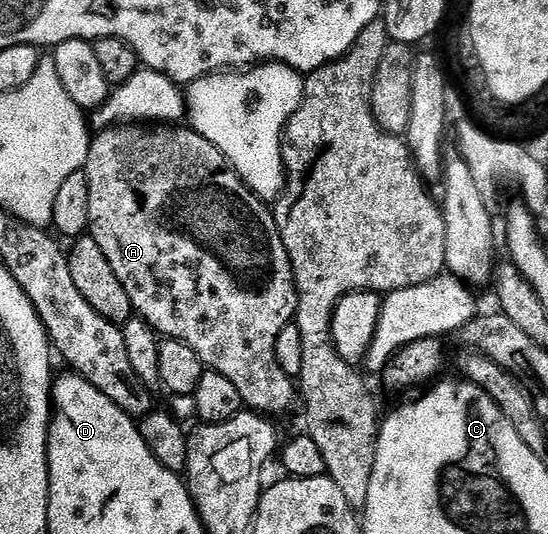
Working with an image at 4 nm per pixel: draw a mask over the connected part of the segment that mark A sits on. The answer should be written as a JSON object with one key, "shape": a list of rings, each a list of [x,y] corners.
{"shape":[[[123,122],[117,126],[99,131],[97,135],[90,141],[90,149],[88,150],[88,158],[86,159],[85,174],[88,178],[88,214],[90,215],[90,226],[88,235],[96,241],[100,250],[104,250],[104,258],[108,258],[108,262],[112,265],[112,271],[116,274],[116,278],[120,278],[120,286],[124,286],[124,290],[128,290],[128,298],[132,298],[132,306],[135,313],[146,320],[153,326],[154,331],[158,333],[159,337],[169,338],[172,340],[179,340],[188,346],[192,346],[192,350],[196,350],[196,354],[200,357],[203,365],[209,371],[219,372],[224,374],[224,378],[228,378],[228,382],[232,382],[232,386],[236,386],[237,392],[240,393],[243,405],[251,412],[257,412],[267,418],[279,418],[290,407],[293,406],[294,400],[296,404],[296,384],[295,381],[288,374],[284,374],[284,370],[280,370],[280,362],[276,362],[276,338],[280,338],[280,330],[284,330],[284,326],[288,326],[298,315],[298,290],[294,287],[294,271],[290,265],[288,254],[284,250],[284,244],[278,233],[278,227],[274,221],[271,209],[253,192],[252,189],[246,187],[242,183],[242,179],[238,177],[237,172],[231,168],[230,163],[226,161],[226,156],[220,150],[216,150],[216,146],[212,146],[212,142],[208,142],[208,138],[204,138],[198,132],[194,131],[189,126],[143,126],[138,122]]]}

